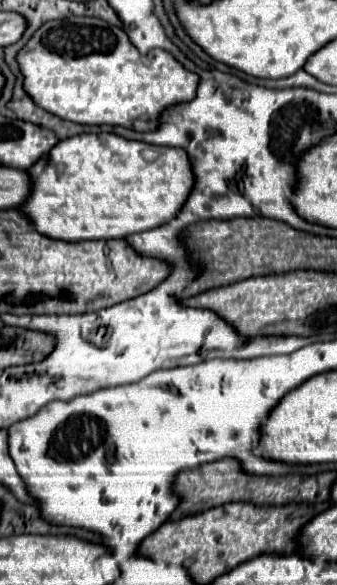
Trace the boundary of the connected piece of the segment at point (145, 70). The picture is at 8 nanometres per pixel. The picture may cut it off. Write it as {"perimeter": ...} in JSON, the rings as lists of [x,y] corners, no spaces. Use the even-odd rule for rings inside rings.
{"perimeter":[[[69,16],[65,20],[45,22],[25,48],[19,50],[17,62],[25,76],[25,92],[47,112],[79,124],[113,124],[139,132],[157,130],[161,114],[175,104],[193,100],[199,86],[199,76],[177,62],[171,52],[153,50],[141,58],[141,52],[131,44],[127,34],[101,18]]]}

